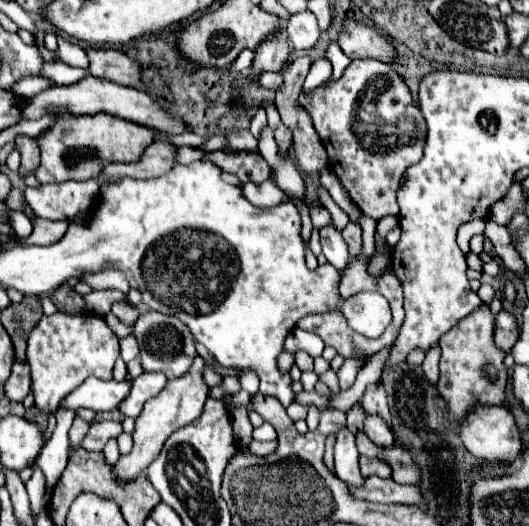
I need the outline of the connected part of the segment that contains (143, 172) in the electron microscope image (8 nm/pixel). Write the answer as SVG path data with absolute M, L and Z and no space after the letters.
M158 139L146 149L146 153L138 163L128 163L128 165L112 163L110 167L106 167L106 171L102 171L100 179L106 181L106 179L118 179L118 177L134 177L134 179L160 177L174 169L176 153L178 153L178 147L174 143Z

